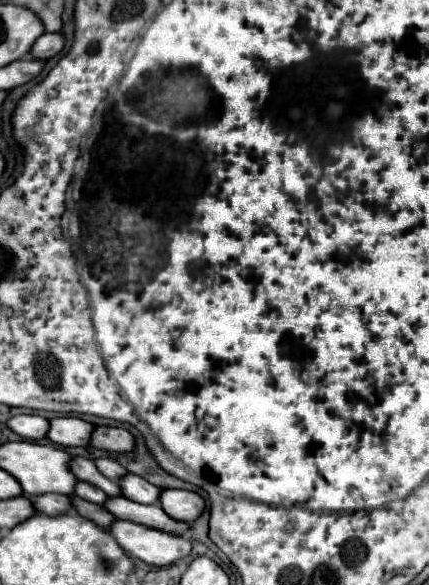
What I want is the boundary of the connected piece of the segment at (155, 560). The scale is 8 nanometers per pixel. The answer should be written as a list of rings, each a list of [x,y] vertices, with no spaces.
[[[116,520],[114,526],[110,526],[110,534],[126,552],[152,566],[168,566],[190,554],[190,540],[186,536],[136,522]]]

